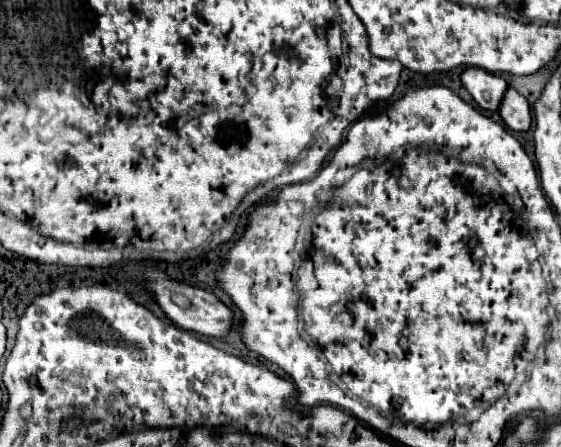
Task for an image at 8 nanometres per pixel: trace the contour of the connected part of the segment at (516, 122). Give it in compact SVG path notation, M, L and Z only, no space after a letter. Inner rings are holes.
M508 87L502 101L500 101L500 107L498 107L498 113L502 117L502 121L514 129L514 131L528 131L530 123L532 123L532 117L530 117L530 105L526 101L524 95L520 95L514 87Z

